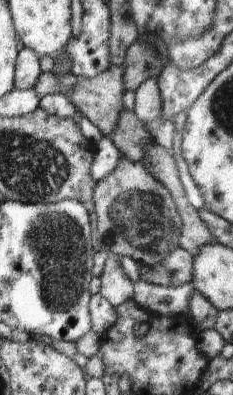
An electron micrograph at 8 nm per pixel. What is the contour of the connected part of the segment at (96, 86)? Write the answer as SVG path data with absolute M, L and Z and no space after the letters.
M124 66L109 67L107 70L100 72L96 77L74 77L71 72L57 79L57 93L64 94L70 102L74 104L75 111L86 116L91 124L97 128L106 137L109 136L116 127L118 116L123 110L122 98L125 94L123 80Z

